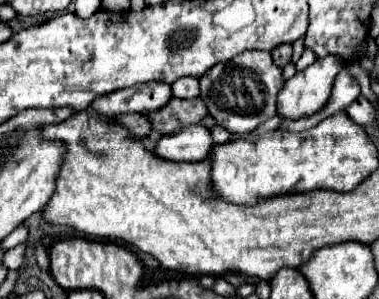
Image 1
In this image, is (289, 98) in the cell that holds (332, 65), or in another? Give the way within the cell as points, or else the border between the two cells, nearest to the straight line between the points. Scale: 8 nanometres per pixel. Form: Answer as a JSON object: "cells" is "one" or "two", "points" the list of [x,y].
{"cells":"one","points":[[303,86],[296,91],[292,98]]}

